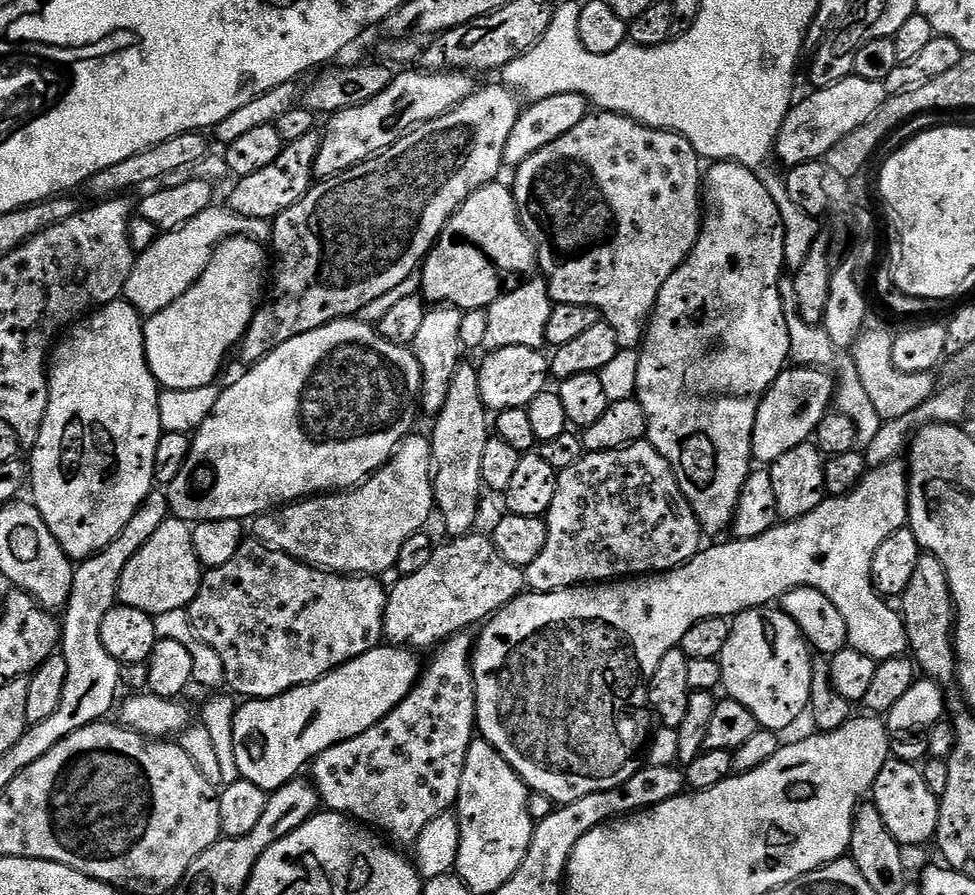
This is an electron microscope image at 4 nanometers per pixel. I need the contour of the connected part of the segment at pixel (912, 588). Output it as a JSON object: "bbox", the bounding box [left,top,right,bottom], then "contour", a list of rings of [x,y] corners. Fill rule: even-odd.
{"bbox":[898,555,956,686],"contour":[[[921,555],[918,570],[914,570],[898,608],[904,617],[911,659],[916,661],[919,671],[941,686],[953,683],[956,680],[956,606],[952,602],[948,575],[938,558]]]}

